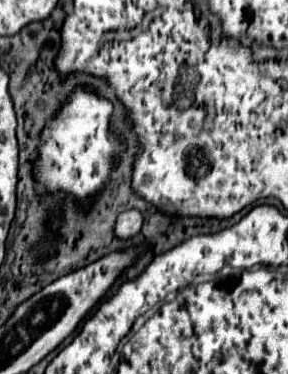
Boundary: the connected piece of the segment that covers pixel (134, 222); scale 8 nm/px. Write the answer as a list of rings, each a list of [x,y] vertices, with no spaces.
[[[139,210],[121,212],[121,214],[117,216],[117,220],[115,220],[113,234],[115,234],[115,238],[119,238],[119,240],[127,240],[127,238],[139,234],[141,224],[143,224],[143,216],[141,216]]]

